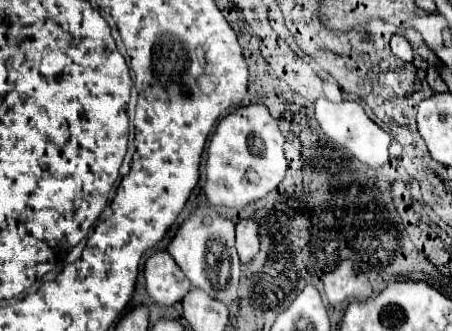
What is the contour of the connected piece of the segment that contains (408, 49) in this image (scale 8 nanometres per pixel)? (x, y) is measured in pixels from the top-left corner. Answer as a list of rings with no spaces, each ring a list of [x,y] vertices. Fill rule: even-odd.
[[[395,34],[395,36],[391,38],[391,50],[393,50],[393,54],[395,54],[397,58],[401,58],[401,60],[405,60],[405,62],[411,62],[411,60],[413,60],[413,46],[411,46],[409,40],[407,40],[405,36],[401,36],[401,34]]]

